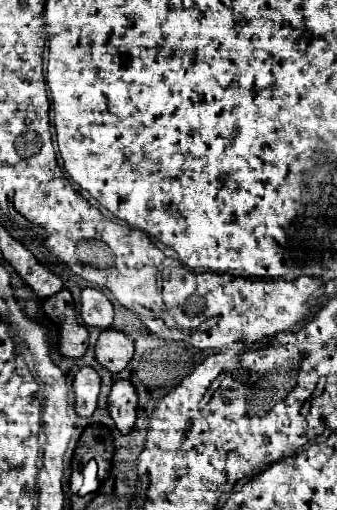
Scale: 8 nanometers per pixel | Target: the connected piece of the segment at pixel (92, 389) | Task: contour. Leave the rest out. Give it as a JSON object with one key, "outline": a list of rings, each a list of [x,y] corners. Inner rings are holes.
{"outline":[[[85,366],[75,374],[75,410],[79,416],[91,416],[97,408],[97,398],[101,392],[101,376],[95,368]]]}

